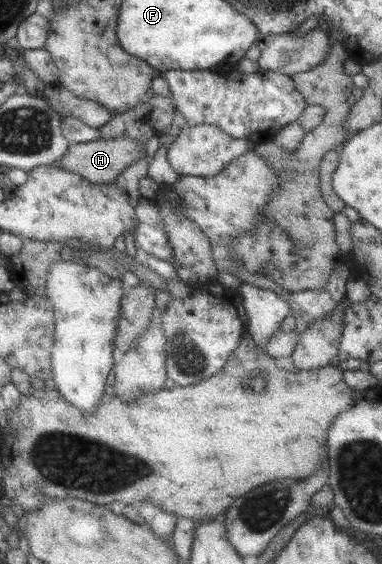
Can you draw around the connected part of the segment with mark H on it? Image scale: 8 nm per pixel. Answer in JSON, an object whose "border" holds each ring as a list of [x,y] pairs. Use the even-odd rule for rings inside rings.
{"border":[[[96,138],[86,143],[69,144],[68,151],[51,164],[75,173],[90,183],[108,184],[113,182],[127,165],[140,158],[150,160],[145,156],[144,145],[136,142],[134,138]]]}

